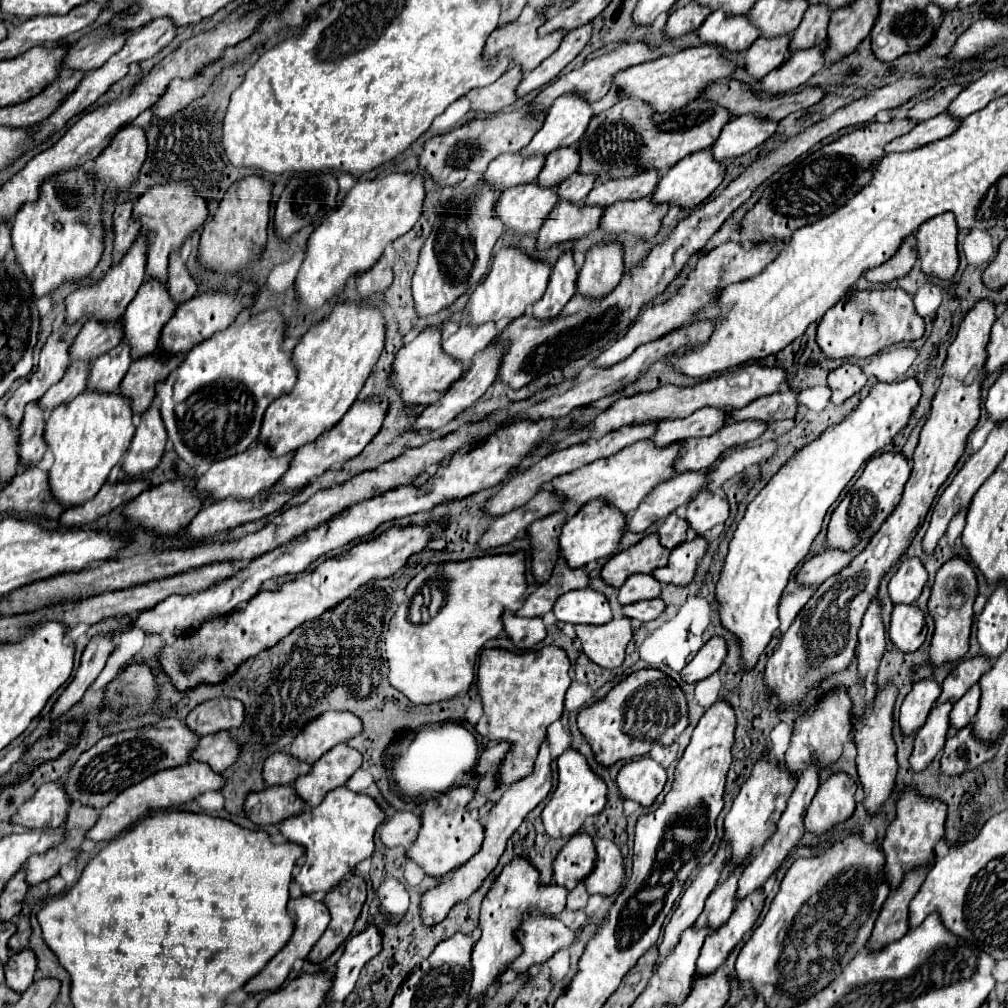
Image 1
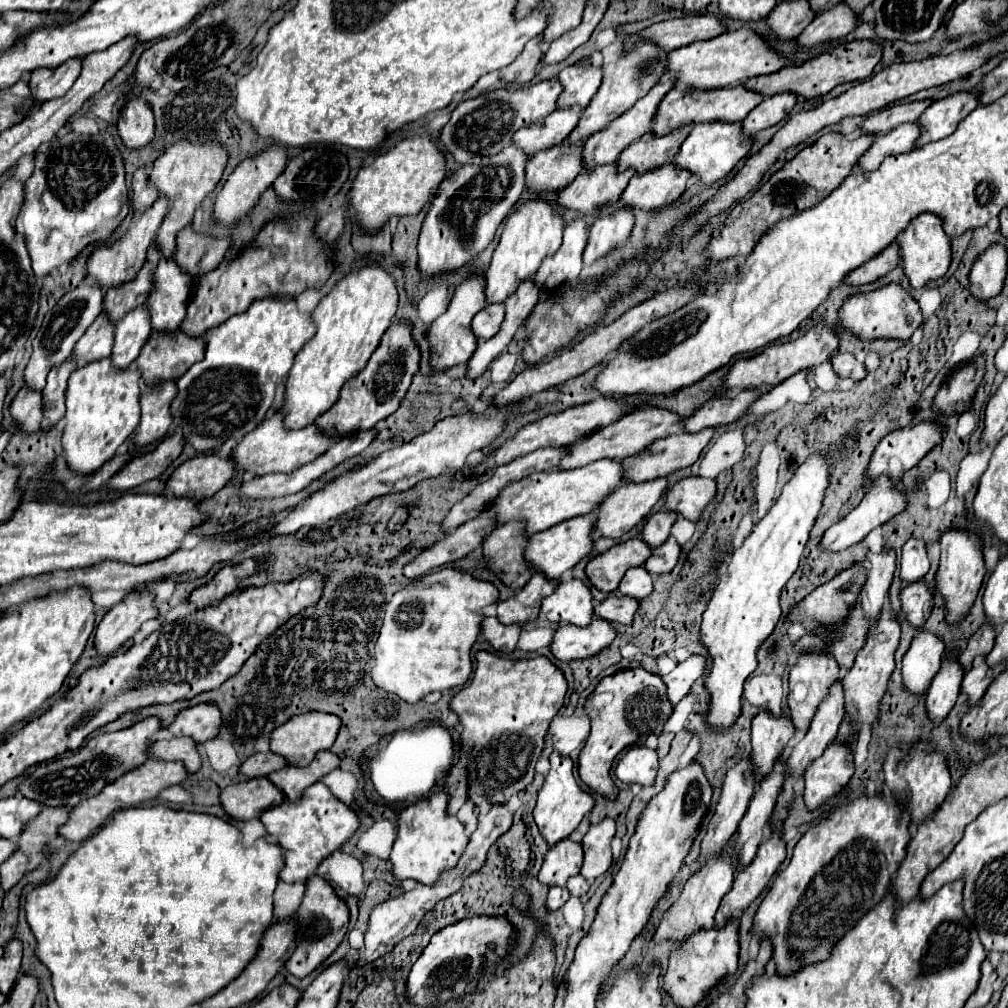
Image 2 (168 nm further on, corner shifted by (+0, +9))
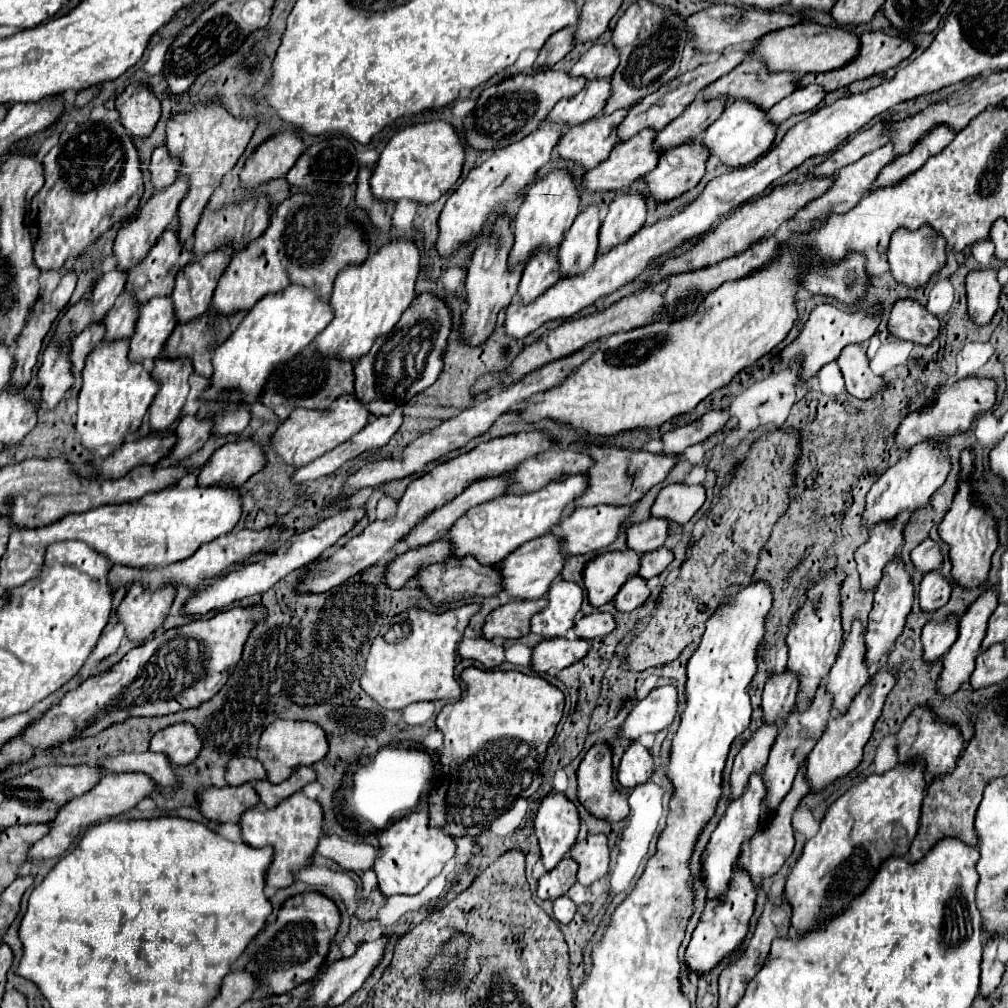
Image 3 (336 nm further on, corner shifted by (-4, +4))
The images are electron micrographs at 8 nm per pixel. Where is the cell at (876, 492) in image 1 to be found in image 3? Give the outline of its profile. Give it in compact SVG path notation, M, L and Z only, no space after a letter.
M960 378L952 384L946 384L946 386L940 386L936 390L936 400L930 402L928 406L924 406L920 412L910 412L898 432L896 432L896 438L898 438L898 446L904 448L904 450L910 450L914 444L918 442L924 442L932 436L940 438L940 440L946 440L954 434L960 434L964 430L970 428L972 420L990 410L996 402L996 380L994 378Z

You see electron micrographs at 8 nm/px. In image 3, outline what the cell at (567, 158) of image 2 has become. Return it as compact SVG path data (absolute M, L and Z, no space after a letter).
M622 108L612 114L598 114L578 126L570 126L556 146L558 154L564 160L586 166L586 170L596 168L618 144L618 126L626 118L628 110L630 108Z

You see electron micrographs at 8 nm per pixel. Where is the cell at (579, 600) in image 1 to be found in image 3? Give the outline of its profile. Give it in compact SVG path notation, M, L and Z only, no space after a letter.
M558 578L552 582L548 594L548 606L534 614L530 620L530 630L544 638L564 636L572 628L582 604L582 588L574 582Z

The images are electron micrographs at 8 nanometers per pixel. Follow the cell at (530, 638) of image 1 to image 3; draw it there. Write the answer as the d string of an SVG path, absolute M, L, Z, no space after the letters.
M464 638L458 644L456 654L462 660L476 660L482 662L484 668L496 668L504 662L504 648L486 638Z

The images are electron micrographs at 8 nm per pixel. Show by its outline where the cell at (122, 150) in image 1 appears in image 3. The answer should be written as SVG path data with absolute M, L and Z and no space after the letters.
M134 82L116 98L116 110L126 130L132 136L144 138L154 130L160 118L160 100L144 82Z

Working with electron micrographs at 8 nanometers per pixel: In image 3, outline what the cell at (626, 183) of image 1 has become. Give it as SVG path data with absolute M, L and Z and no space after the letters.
M696 98L676 120L672 120L664 130L656 136L656 146L660 150L668 150L672 146L680 146L686 140L700 138L704 130L720 118L728 100L726 98Z

